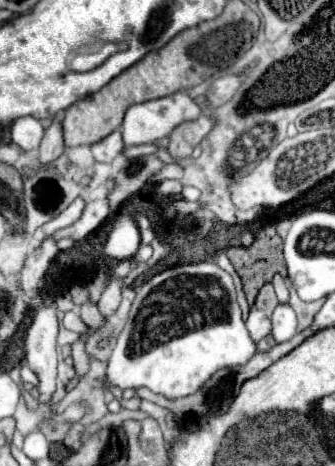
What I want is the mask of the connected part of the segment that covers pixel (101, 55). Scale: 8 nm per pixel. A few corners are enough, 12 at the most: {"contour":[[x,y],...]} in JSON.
{"contour":[[103,44],[91,54],[77,54],[69,68],[87,72],[103,64],[125,44]]}

